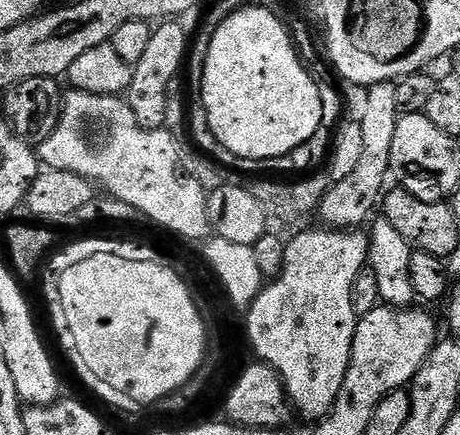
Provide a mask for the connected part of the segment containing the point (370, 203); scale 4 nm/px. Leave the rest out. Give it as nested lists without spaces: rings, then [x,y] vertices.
[[[385,81],[379,85],[371,85],[365,93],[366,102],[363,103],[360,114],[364,151],[354,170],[346,178],[331,184],[320,206],[320,214],[322,213],[323,219],[326,220],[323,222],[338,231],[350,231],[355,227],[362,227],[362,224],[365,226],[371,220],[370,212],[373,209],[375,212],[379,208],[384,190],[387,188],[386,177],[388,181],[391,176],[390,159],[387,155],[392,151],[393,136],[400,116],[396,103],[396,84]]]

